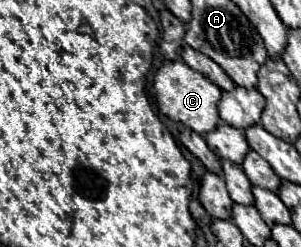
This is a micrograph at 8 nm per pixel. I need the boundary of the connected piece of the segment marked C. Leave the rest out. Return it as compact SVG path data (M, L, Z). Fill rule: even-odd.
M181 59L165 61L159 67L159 71L153 77L151 95L157 99L157 107L163 115L167 115L173 121L181 121L199 135L209 133L219 125L217 101L221 97L221 89L213 81L209 81L203 73L185 65Z

